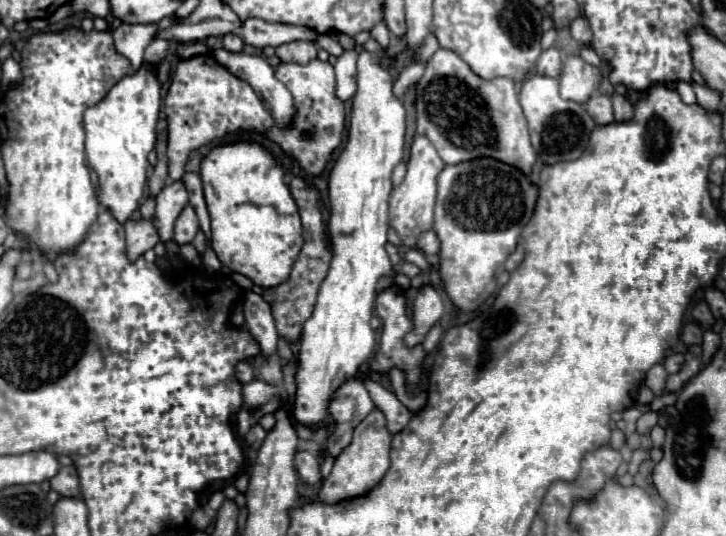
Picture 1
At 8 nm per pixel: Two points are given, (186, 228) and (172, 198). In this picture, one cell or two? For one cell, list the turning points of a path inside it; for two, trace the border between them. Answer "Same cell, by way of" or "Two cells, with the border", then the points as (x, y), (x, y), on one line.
Two cells, with the border (173, 239), (174, 223), (177, 221), (179, 214), (183, 211), (183, 208), (189, 203)

